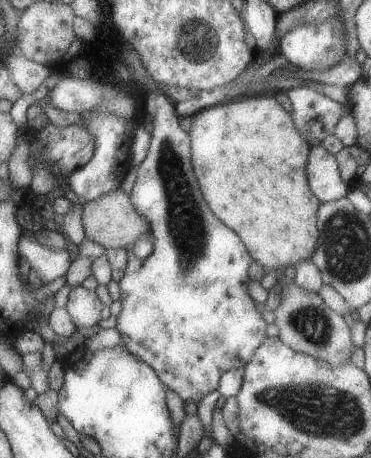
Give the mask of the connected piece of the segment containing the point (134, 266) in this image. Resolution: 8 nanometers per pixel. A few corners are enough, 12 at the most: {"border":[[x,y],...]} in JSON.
{"border":[[131,46],[153,127],[115,329],[199,407],[266,338],[252,259],[209,211],[190,136]]}

